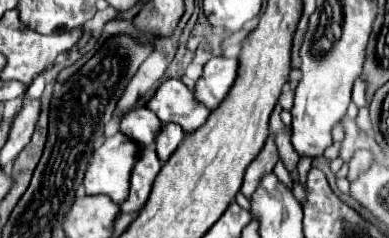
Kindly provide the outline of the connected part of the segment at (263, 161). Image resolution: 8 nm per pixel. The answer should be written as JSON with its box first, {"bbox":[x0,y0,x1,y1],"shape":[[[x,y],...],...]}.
{"bbox":[241,134,279,198],"shape":[[[271,134],[267,138],[267,142],[265,142],[265,148],[259,152],[259,156],[249,164],[249,168],[245,172],[245,180],[243,180],[241,192],[247,198],[255,192],[255,186],[259,182],[259,176],[273,172],[273,166],[277,164],[277,160],[279,160],[279,152],[277,152],[277,146],[275,146],[275,136]]]}

